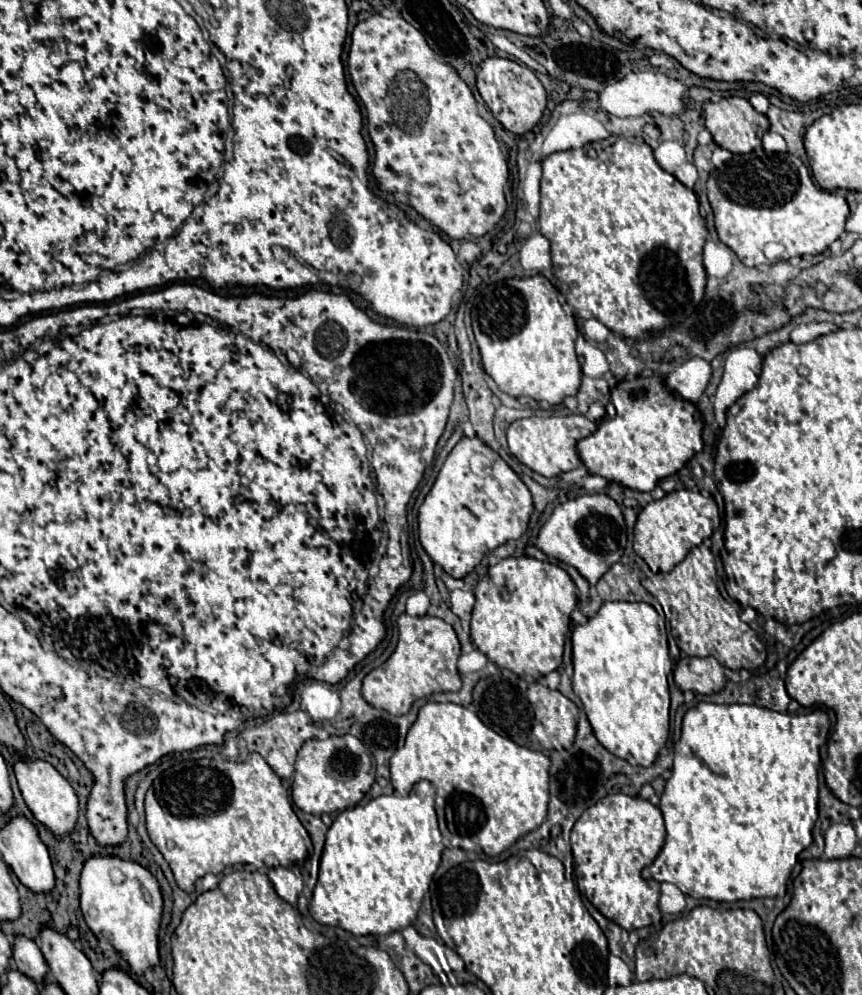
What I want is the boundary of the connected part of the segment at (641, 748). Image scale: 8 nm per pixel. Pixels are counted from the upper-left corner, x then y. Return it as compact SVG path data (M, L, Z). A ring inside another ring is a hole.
M607 602L587 624L573 628L573 692L581 698L595 738L613 756L633 766L653 766L669 738L670 692L667 674L673 671L665 620L645 602Z

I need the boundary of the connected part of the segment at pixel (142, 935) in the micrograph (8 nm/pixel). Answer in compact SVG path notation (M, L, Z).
M93 854L81 870L81 912L87 926L99 940L113 944L129 962L131 970L145 972L159 962L157 932L161 922L163 896L157 878L141 864L113 854Z

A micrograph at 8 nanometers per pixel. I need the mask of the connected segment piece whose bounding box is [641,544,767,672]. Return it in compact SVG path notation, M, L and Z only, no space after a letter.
M701 544L693 548L671 572L657 573L641 583L662 606L667 630L685 654L701 658L713 656L723 668L731 670L757 670L767 658L765 644L739 618L739 612L721 596L716 581L715 557L708 547Z

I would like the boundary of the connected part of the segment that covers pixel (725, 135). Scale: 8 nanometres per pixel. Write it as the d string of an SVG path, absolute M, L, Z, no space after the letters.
M741 96L723 98L717 104L715 102L705 102L703 104L703 118L705 118L705 128L713 134L715 144L721 144L721 148L725 148L733 154L753 152L757 146L761 146L761 138L769 130L767 116L759 114L751 106L751 102L741 98Z

